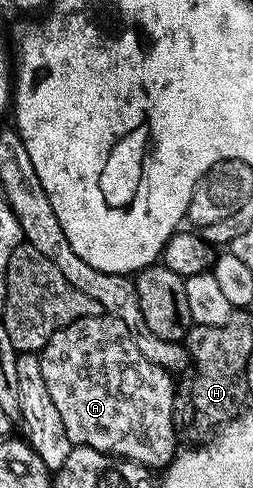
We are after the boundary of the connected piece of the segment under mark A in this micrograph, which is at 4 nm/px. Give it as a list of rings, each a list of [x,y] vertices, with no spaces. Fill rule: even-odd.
[[[83,317],[66,327],[62,327],[44,345],[38,354],[40,366],[42,367],[42,379],[46,379],[46,389],[50,391],[50,399],[54,399],[54,407],[58,407],[58,415],[62,415],[62,427],[66,435],[71,439],[73,445],[85,445],[94,447],[103,453],[109,453],[111,457],[125,457],[127,461],[133,461],[139,465],[148,466],[149,470],[163,470],[178,452],[176,446],[176,385],[172,382],[173,374],[169,370],[158,367],[138,351],[138,343],[130,335],[126,323],[117,317]]]

